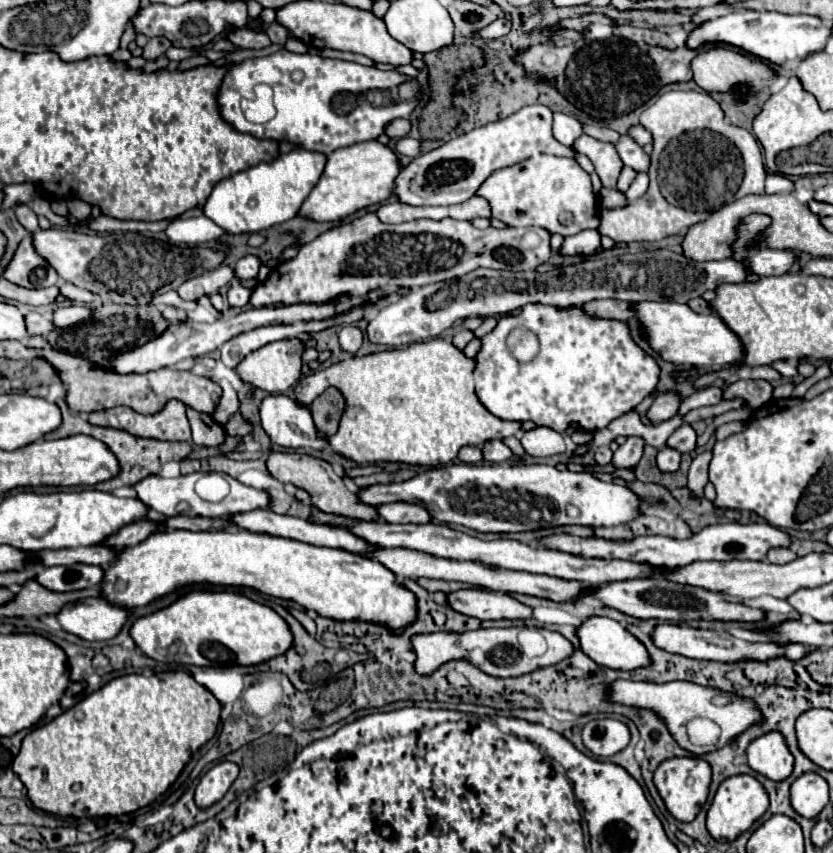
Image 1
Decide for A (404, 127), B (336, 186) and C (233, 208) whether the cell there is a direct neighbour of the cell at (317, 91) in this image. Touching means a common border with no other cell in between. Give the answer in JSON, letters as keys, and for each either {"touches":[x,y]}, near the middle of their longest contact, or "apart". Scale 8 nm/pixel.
{"A":{"touches":[393,120]},"B":{"touches":[351,145]},"C":{"touches":[312,150]}}

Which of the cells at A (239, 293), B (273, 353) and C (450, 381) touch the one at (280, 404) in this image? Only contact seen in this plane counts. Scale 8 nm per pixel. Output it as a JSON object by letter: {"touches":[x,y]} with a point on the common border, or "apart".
{"A":"apart","B":{"touches":[278,393]},"C":{"touches":[298,401]}}

